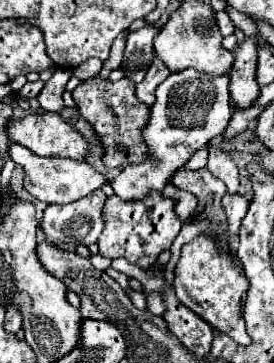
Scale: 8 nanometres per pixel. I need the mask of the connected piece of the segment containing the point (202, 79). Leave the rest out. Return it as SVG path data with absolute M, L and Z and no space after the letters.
M185 69L183 73L173 73L165 79L157 89L157 101L151 107L149 121L145 125L143 139L147 143L149 159L141 165L125 167L113 181L111 187L115 195L123 201L143 199L151 189L163 189L171 175L181 169L195 151L209 145L211 139L223 135L233 109L229 99L229 77L213 77L207 73L199 73L195 69Z

